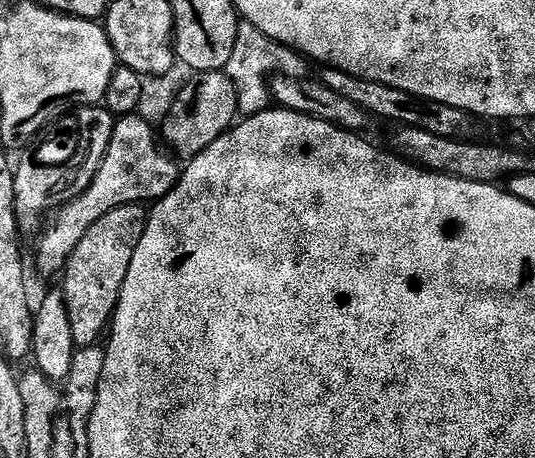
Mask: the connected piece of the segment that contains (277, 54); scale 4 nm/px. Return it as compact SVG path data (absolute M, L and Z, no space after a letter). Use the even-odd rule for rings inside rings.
M243 20L238 26L236 47L232 51L232 59L226 65L225 74L234 81L238 91L238 112L242 115L261 113L271 108L272 96L270 83L272 75L283 77L305 77L308 70L307 58L290 49L279 41L273 41L268 35L261 33L250 21Z

